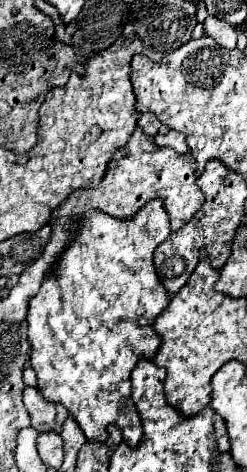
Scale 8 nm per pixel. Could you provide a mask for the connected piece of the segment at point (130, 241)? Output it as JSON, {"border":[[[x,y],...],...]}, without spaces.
{"border":[[[149,201],[129,221],[89,211],[55,271],[29,301],[31,367],[37,373],[37,389],[47,401],[67,407],[87,441],[105,443],[107,425],[141,423],[131,401],[129,377],[137,361],[143,357],[151,361],[161,345],[153,321],[167,309],[171,297],[155,273],[153,251],[169,233],[169,215],[161,201]]]}

